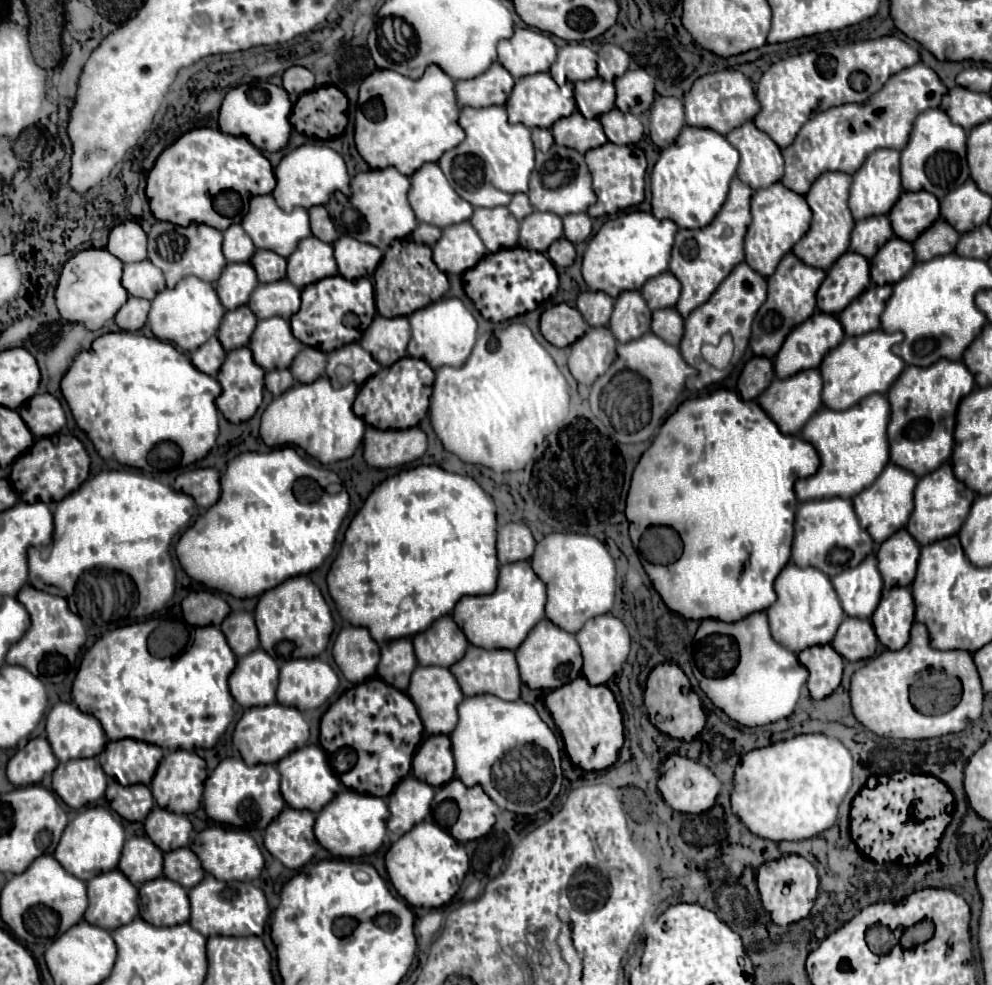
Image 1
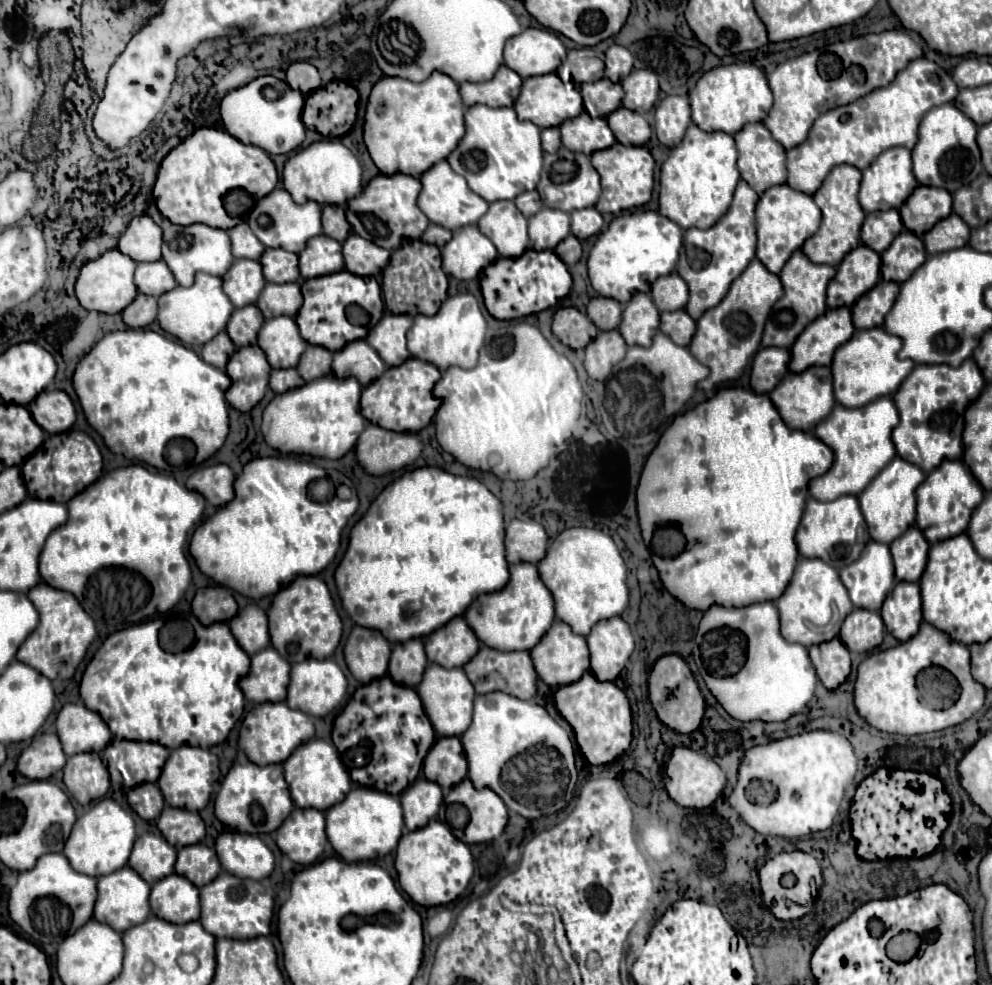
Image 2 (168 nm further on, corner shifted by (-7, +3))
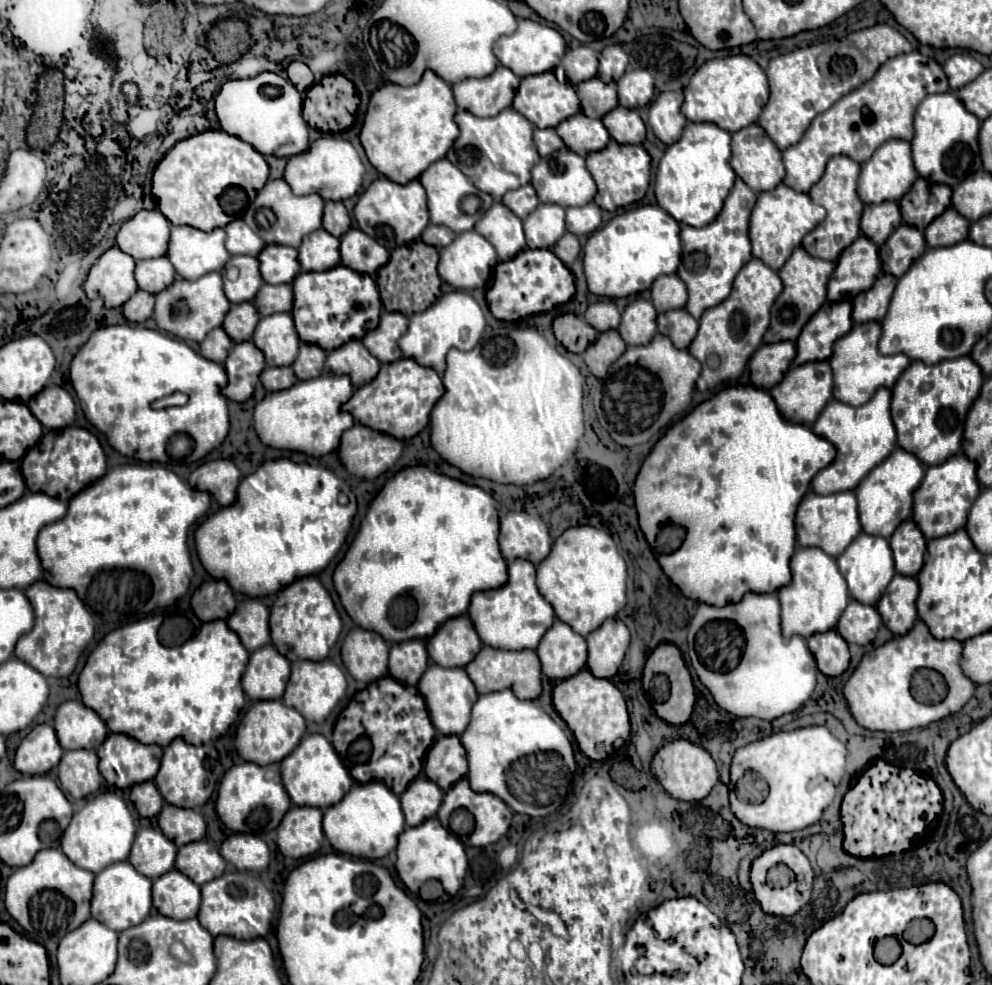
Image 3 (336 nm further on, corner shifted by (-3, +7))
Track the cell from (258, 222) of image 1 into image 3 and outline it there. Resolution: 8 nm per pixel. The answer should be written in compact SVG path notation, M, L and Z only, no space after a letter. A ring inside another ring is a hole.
M284 178L270 180L256 194L250 206L244 212L244 222L266 242L266 244L286 244L298 248L302 238L322 226L324 200L318 194L310 196L294 196Z

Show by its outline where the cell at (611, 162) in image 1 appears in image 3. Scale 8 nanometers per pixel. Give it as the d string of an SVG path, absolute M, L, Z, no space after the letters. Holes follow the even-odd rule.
M612 140L604 150L592 152L586 156L588 172L592 174L598 194L594 202L604 210L618 210L622 206L628 206L632 202L638 202L644 198L648 184L650 184L650 156L642 146L626 146Z

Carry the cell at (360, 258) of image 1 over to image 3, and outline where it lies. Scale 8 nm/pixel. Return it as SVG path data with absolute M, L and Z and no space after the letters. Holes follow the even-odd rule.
M358 228L348 230L340 238L340 254L342 254L342 264L362 274L374 274L390 258L384 246L380 246L374 238L366 236Z

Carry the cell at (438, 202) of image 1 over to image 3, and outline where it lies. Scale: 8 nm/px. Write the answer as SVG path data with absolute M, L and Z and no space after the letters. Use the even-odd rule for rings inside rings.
M442 158L442 160L430 164L430 166L426 168L426 172L420 176L420 184L424 186L426 196L428 196L430 222L432 222L432 224L448 226L448 228L454 230L456 234L462 234L462 232L472 230L474 224L476 224L476 220L478 220L478 218L480 218L480 216L494 204L494 198L492 198L490 194L486 194L486 192L480 192L480 190L474 186L474 182L472 182L466 174L462 174L462 172L448 160L448 158ZM466 196L476 196L476 198L480 200L476 212L472 212L472 214L464 212L462 202L464 202Z

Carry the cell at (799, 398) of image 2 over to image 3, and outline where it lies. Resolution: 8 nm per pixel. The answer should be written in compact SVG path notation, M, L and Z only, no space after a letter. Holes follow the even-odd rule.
M810 362L802 366L794 366L786 372L784 380L776 384L770 394L774 396L782 416L790 422L800 422L800 424L812 424L818 418L818 412L826 406L826 402L832 396L832 370L828 362Z

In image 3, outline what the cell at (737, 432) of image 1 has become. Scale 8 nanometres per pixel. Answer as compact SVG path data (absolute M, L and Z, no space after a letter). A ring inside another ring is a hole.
M732 386L696 406L656 442L634 484L640 522L664 518L664 522L686 528L682 546L672 554L658 556L664 574L686 598L714 606L738 602L746 592L770 594L786 586L792 576L788 562L796 548L796 508L808 492L812 476L826 468L834 456L836 448L826 438L816 436L806 424L784 420L766 390Z

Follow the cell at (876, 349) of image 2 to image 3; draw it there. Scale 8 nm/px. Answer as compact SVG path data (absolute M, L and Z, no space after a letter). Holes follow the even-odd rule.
M878 322L870 324L854 324L854 328L834 344L834 356L830 358L830 366L834 372L834 398L844 404L866 404L870 396L878 388L892 388L894 380L906 370L910 364L908 356L894 354L894 356L882 356L878 352L878 340L882 334L882 326Z

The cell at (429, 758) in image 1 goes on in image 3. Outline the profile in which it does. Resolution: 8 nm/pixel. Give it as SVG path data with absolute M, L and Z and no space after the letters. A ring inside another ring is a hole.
M438 736L426 756L424 774L444 792L468 772L466 750L458 736Z

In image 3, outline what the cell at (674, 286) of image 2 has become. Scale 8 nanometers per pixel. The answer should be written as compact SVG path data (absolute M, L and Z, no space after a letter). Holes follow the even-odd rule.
M676 274L658 276L658 280L652 284L652 302L658 308L658 312L684 308L686 300L686 284L682 284L682 280Z

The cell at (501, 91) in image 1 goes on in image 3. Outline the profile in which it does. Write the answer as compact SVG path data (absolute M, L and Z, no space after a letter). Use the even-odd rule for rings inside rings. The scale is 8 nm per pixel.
M498 66L486 78L466 78L452 86L458 108L472 112L474 116L496 116L512 104L512 98L518 90L520 78Z

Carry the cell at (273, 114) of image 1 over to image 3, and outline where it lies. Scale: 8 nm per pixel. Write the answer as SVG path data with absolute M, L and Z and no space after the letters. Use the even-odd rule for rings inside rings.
M262 72L246 80L228 80L216 96L216 114L222 130L252 144L264 156L290 158L308 148L308 124L302 118L302 96L288 78L274 72Z

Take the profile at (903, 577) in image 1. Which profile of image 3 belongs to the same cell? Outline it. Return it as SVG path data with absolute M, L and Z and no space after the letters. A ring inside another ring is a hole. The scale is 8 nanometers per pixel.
M904 520L898 526L898 532L890 538L890 548L894 552L896 570L904 576L916 576L924 564L926 552L926 538L922 536L920 528L914 520Z

